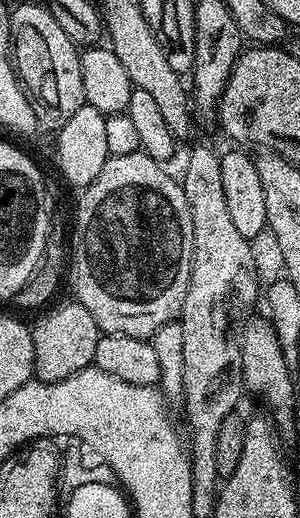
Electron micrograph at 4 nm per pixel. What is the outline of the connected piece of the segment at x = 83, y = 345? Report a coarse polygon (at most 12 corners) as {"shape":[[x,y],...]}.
{"shape":[[79,301],[31,329],[34,376],[68,379],[95,360],[100,327]]}

